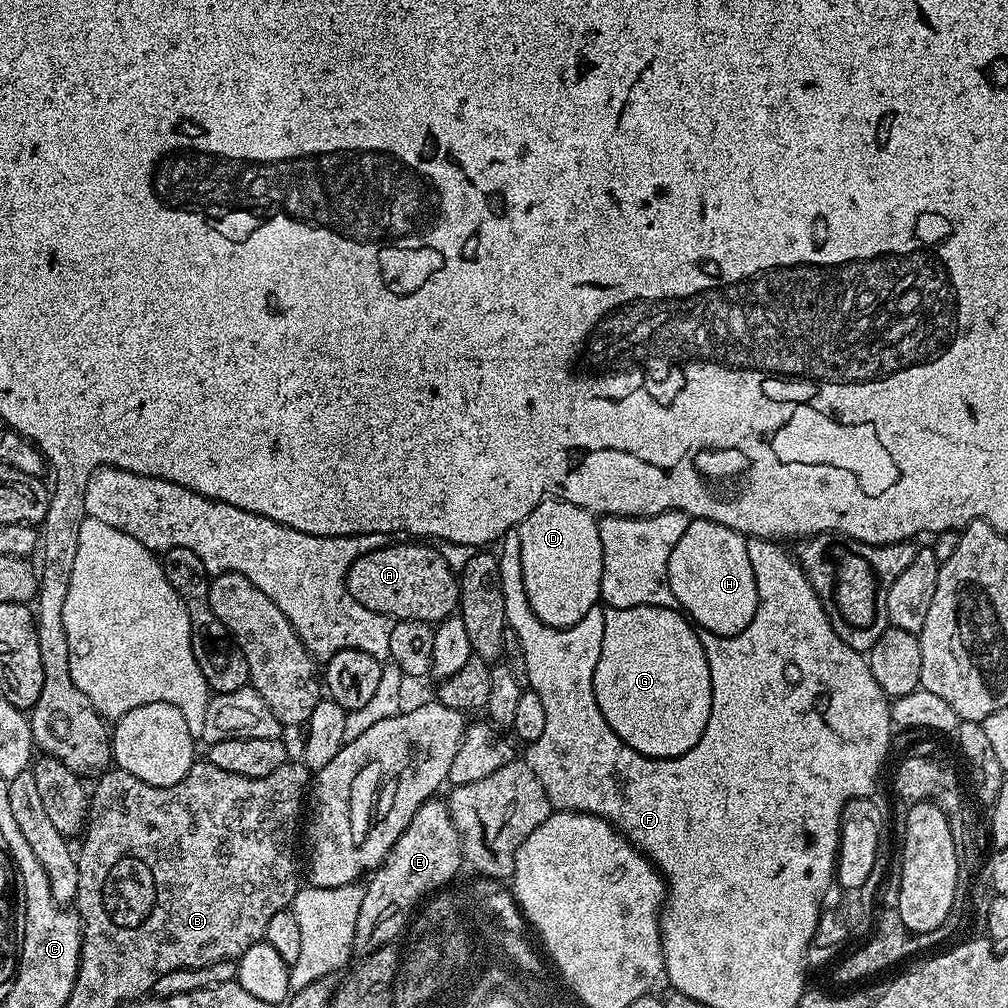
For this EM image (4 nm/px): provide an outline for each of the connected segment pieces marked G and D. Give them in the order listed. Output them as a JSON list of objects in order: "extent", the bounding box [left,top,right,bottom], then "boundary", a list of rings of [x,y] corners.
[{"extent":[594,604,713,760],"boundary":[[[643,604],[604,611],[598,663],[594,670],[594,694],[613,735],[646,757],[668,760],[688,753],[701,740],[710,718],[713,692],[710,668],[699,631],[675,607]]]},{"extent":[516,497,604,628],"boundary":[[[548,497],[517,525],[516,531],[519,534],[519,549],[522,551],[524,592],[535,616],[552,628],[576,625],[588,616],[590,609],[597,607],[600,600],[604,543],[601,542],[597,517],[573,503]]]}]

